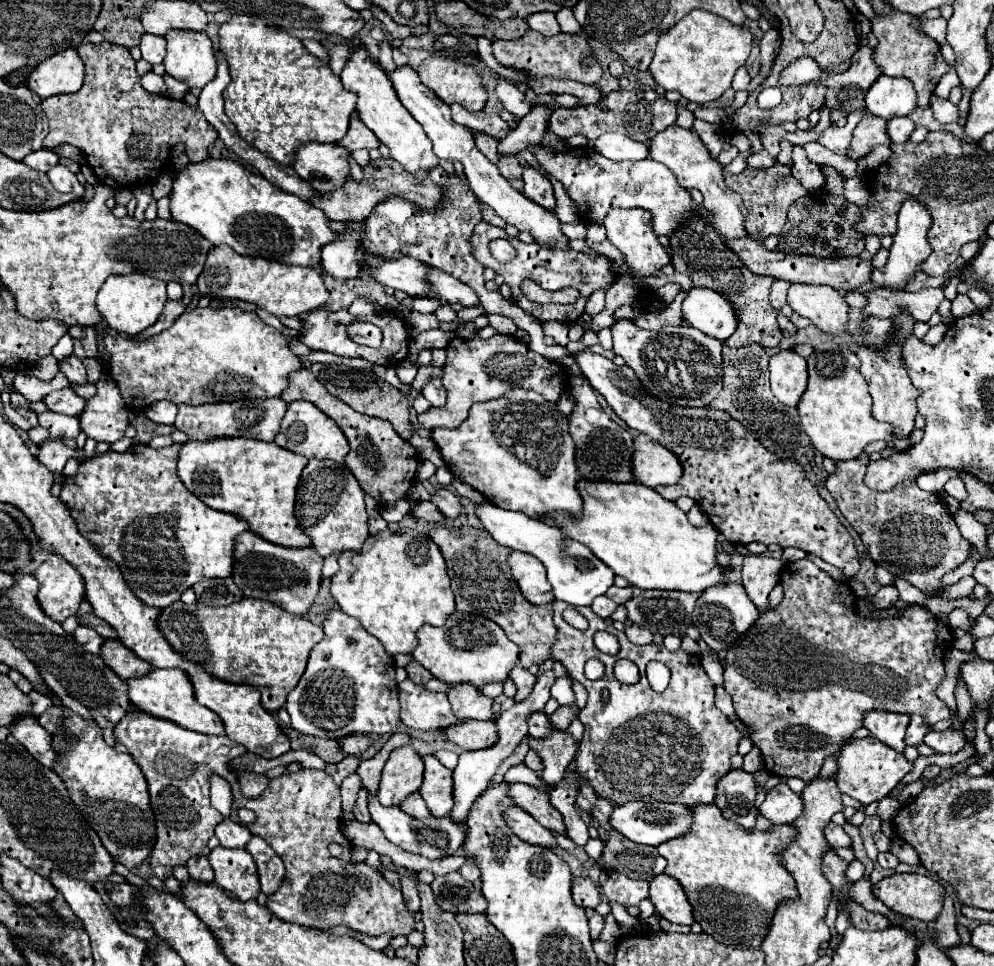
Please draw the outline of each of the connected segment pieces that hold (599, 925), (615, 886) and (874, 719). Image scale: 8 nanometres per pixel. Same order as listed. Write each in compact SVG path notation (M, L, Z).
M586 909L586 915L588 915L588 921L590 921L590 935L596 941L600 931L604 929L604 917L598 915L594 909Z
M608 869L600 875L600 889L608 901L616 901L624 907L638 905L642 899L648 899L648 881L634 881Z
M868 711L868 715L864 715L864 727L872 733L872 737L900 753L906 747L904 733L908 729L908 721L910 715L896 715L890 711Z

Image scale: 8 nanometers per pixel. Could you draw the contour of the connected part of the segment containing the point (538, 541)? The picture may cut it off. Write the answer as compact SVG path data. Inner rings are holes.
M482 501L476 505L476 517L484 525L484 529L504 547L510 547L514 551L524 551L534 557L538 557L546 571L548 581L554 589L556 599L568 603L568 605L590 605L594 597L604 595L610 585L614 585L614 571L604 565L586 545L566 537L558 527L548 525L540 519L532 519L518 511L506 511L500 509L488 501Z

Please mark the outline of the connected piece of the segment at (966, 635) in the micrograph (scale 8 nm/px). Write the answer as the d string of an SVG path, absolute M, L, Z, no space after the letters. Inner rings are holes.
M952 629L952 637L954 637L954 641L952 641L952 645L956 647L956 649L960 649L960 651L974 651L974 635L970 633L970 631L966 631L966 629Z

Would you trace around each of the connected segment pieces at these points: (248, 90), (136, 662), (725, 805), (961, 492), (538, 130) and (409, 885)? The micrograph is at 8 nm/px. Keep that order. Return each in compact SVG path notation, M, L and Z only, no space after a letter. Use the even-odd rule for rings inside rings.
M232 15L226 23L220 25L218 35L220 35L220 51L224 51L226 63L228 63L228 67L230 67L228 71L230 71L230 77L232 77L230 85L224 89L226 115L228 115L228 119L236 125L238 133L242 135L242 139L248 141L254 149L262 151L264 155L268 155L270 159L274 159L274 161L278 161L278 163L282 163L282 165L292 165L294 153L296 153L296 149L298 149L300 145L312 143L312 141L316 141L316 143L336 143L338 139L342 139L342 137L346 135L350 115L352 115L354 109L356 109L356 95L352 95L350 91L346 91L346 89L342 87L340 79L330 71L330 67L328 67L324 61L320 61L318 57L314 57L312 53L308 53L308 49L300 43L300 39L296 39L296 37L284 33L284 31L276 31L274 27L268 27L268 25L264 25L262 21L256 21L252 15Z
M108 639L104 647L100 649L100 657L120 679L134 679L134 677L144 677L150 673L150 665L142 659L138 659L128 647L124 647L118 639Z
M732 769L718 783L718 795L714 801L726 819L736 821L742 827L754 827L756 809L756 781L742 769Z
M954 477L954 479L948 479L948 483L946 483L946 493L948 495L952 495L954 499L958 499L958 501L962 501L964 497L966 497L966 489L964 489L964 483L958 479L958 477Z
M538 103L536 107L532 107L532 111L518 123L518 127L512 133L508 133L504 139L500 139L498 155L516 155L540 143L552 111L554 111L552 105L546 103Z
M402 875L400 883L402 883L402 895L404 895L404 903L406 903L408 911L416 913L420 909L420 897L418 897L414 875Z

